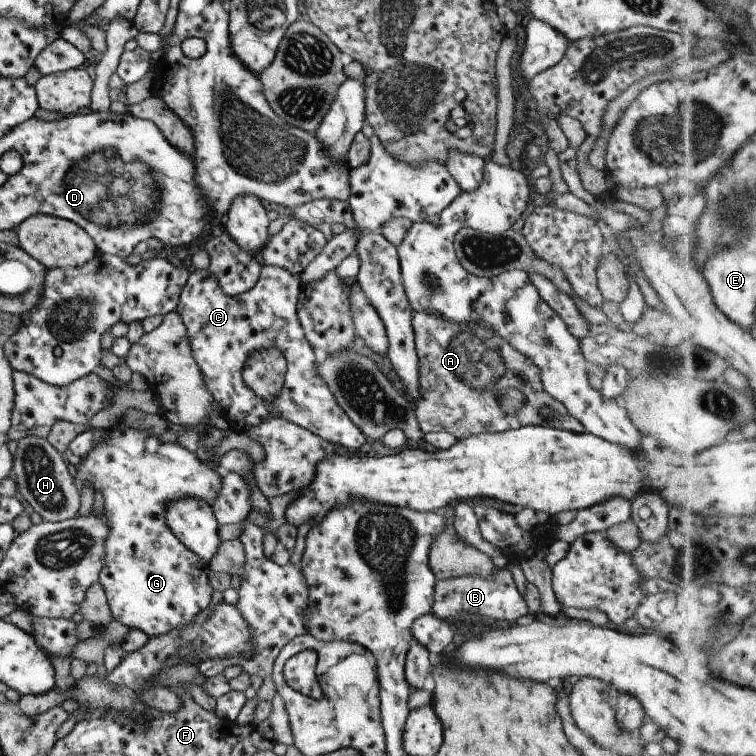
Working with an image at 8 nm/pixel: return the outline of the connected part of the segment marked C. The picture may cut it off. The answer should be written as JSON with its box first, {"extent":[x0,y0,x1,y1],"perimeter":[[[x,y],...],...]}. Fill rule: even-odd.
{"extent":[174,265,367,453],"perimeter":[[[262,265],[253,288],[231,296],[220,289],[207,269],[190,269],[174,311],[186,328],[193,360],[201,371],[204,387],[216,402],[218,412],[228,421],[229,429],[246,433],[266,419],[281,417],[311,431],[340,451],[352,453],[367,439],[347,418],[316,372],[313,348],[297,320],[299,287],[297,275],[282,268]],[[259,343],[265,347],[277,347],[286,360],[282,387],[272,401],[256,397],[241,376],[243,365]]]}

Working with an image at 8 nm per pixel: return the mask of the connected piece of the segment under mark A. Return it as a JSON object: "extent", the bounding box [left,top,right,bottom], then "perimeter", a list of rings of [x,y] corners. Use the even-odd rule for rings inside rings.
{"extent":[411,312,585,439],"perimeter":[[[414,312],[411,319],[414,334],[414,345],[418,362],[418,397],[414,403],[416,419],[420,431],[448,432],[456,439],[476,435],[483,432],[502,433],[509,429],[518,429],[527,425],[546,425],[554,429],[572,433],[585,433],[583,425],[575,420],[559,401],[551,398],[542,387],[538,368],[524,354],[516,351],[507,340],[494,337],[491,330],[482,324],[474,323],[464,327],[462,324],[446,321],[441,317],[427,313]],[[515,387],[526,398],[526,403],[512,415],[505,415],[498,407],[499,388]],[[542,406],[548,406],[553,412],[552,419],[544,419],[539,414]]]}

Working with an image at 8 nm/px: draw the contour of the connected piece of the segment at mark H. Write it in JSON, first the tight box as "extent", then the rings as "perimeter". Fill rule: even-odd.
{"extent":[11,435,79,523],"perimeter":[[[29,435],[17,441],[17,450],[12,457],[11,477],[21,498],[31,506],[33,512],[41,516],[43,521],[54,523],[77,515],[79,494],[73,483],[75,480],[67,471],[67,463],[63,459],[62,454],[58,453],[46,438]]]}

